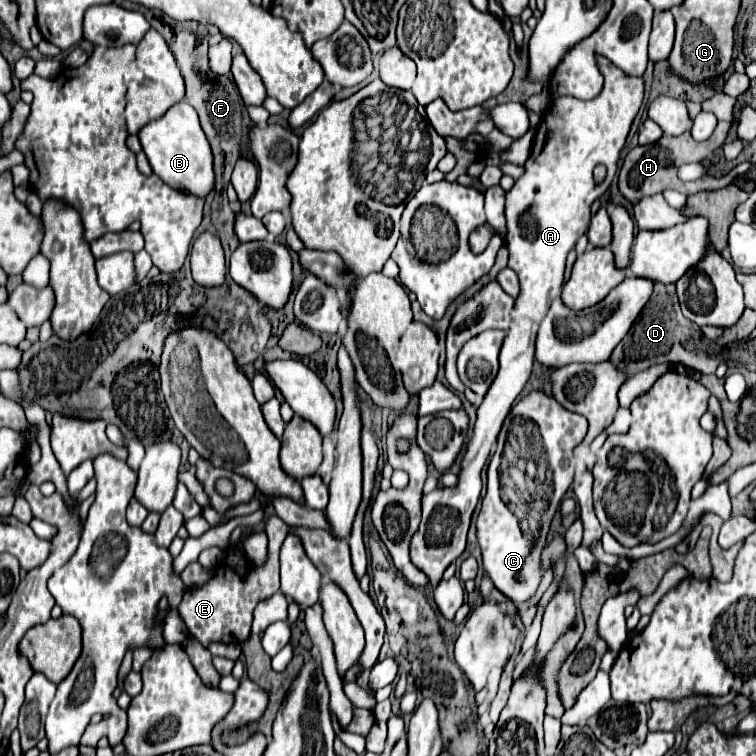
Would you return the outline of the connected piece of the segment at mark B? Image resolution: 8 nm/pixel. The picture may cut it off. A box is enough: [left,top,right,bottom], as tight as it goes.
[140,101,214,199]

